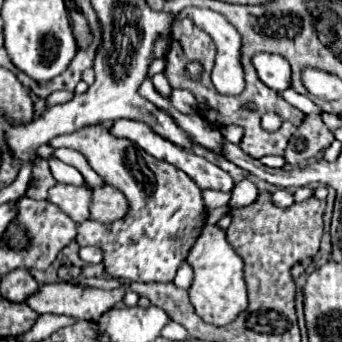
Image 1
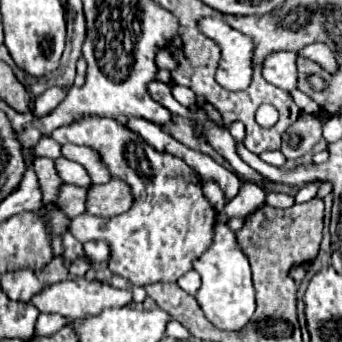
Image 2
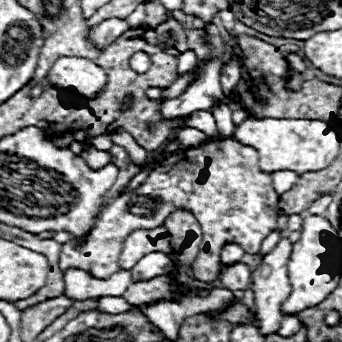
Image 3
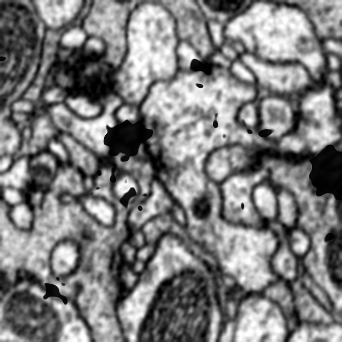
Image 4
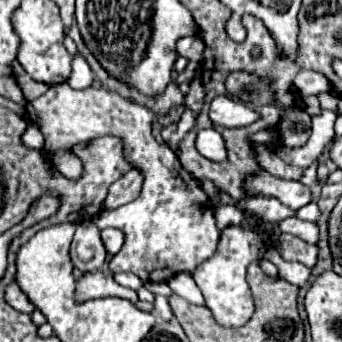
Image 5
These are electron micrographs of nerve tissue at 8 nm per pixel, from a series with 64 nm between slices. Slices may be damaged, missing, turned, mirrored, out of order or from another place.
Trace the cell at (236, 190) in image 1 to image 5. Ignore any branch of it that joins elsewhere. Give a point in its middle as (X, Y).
(230, 215)

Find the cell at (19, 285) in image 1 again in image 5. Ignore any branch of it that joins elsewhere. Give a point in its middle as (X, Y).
(16, 297)

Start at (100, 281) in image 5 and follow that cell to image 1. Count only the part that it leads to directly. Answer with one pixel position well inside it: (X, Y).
(66, 299)

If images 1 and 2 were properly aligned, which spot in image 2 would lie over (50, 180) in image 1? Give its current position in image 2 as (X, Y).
(52, 178)

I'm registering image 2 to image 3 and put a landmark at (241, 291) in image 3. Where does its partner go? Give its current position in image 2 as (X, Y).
(70, 266)

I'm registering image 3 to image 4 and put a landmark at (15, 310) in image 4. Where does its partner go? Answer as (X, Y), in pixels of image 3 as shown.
(24, 23)

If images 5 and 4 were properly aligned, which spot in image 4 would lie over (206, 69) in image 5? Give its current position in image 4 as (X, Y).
(113, 258)

